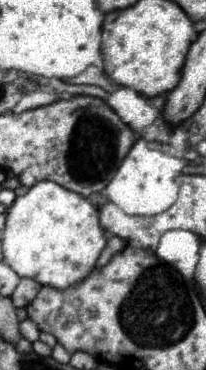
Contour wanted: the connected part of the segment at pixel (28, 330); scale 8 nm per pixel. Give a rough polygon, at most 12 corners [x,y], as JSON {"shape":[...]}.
{"shape":[[32,320],[20,324],[20,334],[28,342],[36,342],[40,330]]}

